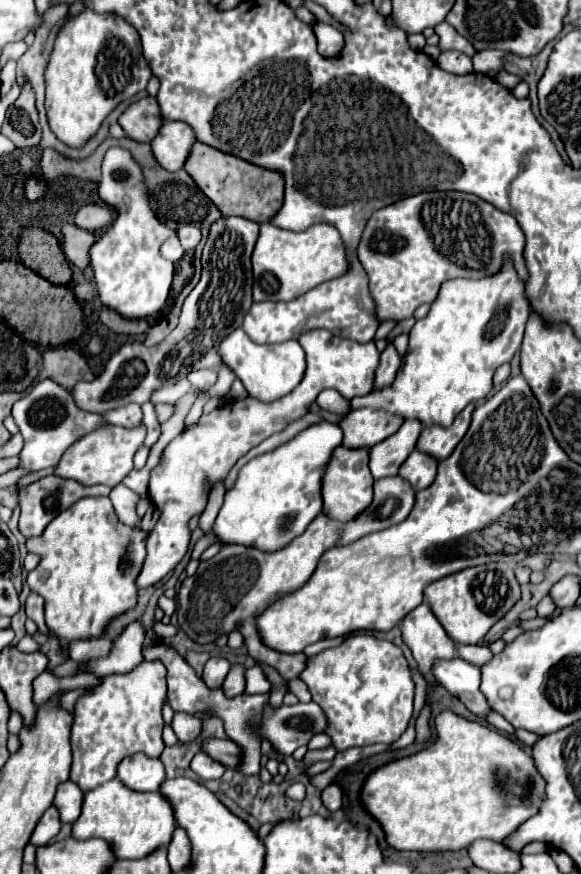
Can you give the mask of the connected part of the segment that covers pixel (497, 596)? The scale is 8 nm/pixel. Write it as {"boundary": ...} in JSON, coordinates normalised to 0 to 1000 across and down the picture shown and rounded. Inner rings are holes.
{"boundary":[[[835,644],[776,656],[731,672],[731,688],[783,736],[818,738],[893,688],[893,667],[873,644]]]}

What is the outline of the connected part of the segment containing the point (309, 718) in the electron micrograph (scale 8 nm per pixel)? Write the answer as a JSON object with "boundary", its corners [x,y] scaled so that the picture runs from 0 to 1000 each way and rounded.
{"boundary":[[[511,804],[504,809],[484,807],[480,811],[470,811],[466,807],[456,811],[456,820],[449,825],[449,841],[466,848],[466,852],[484,862],[484,864],[501,864],[511,855],[528,852],[539,841],[556,839],[563,834],[563,820],[556,811],[546,804]]]}

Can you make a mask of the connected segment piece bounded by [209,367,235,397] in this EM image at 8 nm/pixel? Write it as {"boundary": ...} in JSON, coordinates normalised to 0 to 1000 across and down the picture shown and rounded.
{"boundary":[[[380,420],[373,438],[360,445],[360,454],[367,454],[367,452],[391,452],[391,447],[394,447],[394,443],[398,443],[401,436],[404,436],[404,431],[398,429],[398,424],[391,424],[387,420]]]}

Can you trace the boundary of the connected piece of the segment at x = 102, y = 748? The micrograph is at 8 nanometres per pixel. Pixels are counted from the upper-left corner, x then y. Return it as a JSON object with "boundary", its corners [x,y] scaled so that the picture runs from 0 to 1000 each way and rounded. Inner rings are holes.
{"boundary":[[[246,756],[225,770],[215,772],[188,772],[177,775],[177,781],[164,786],[153,795],[139,797],[129,807],[129,825],[122,832],[122,855],[126,855],[126,882],[122,894],[129,894],[139,905],[153,905],[170,896],[181,896],[198,889],[198,875],[208,868],[229,862],[250,862],[260,866],[274,866],[281,859],[281,820],[277,809],[287,797],[287,779],[284,779],[284,763],[277,756]]]}

